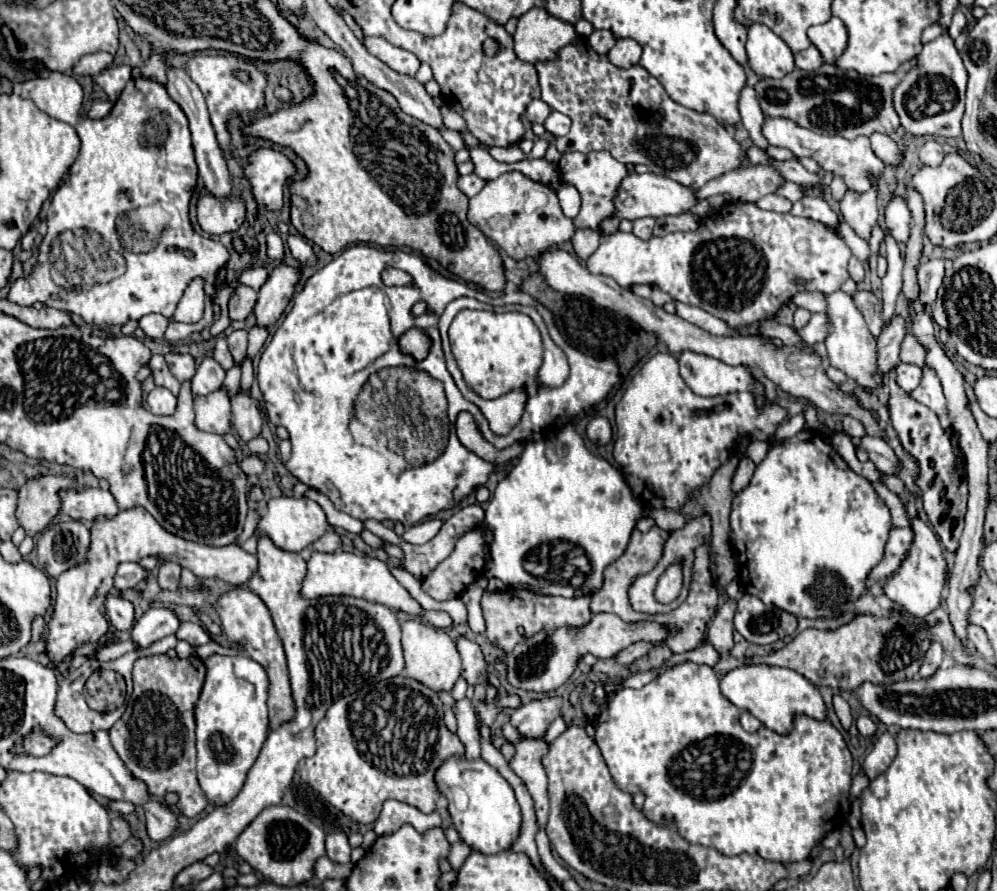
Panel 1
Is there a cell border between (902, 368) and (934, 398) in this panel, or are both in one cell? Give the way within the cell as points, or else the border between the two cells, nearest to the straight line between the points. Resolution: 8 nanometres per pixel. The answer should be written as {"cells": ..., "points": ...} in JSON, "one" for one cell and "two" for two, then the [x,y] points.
{"cells":"two","points":[[909,393],[912,392],[912,390],[915,390],[920,385],[923,374],[921,367]]}

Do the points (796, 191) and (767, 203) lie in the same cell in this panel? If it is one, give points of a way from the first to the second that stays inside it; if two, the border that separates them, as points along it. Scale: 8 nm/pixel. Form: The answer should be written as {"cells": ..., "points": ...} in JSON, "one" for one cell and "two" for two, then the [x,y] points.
{"cells":"two","points":[[776,193],[780,196],[784,196],[785,199],[788,199],[790,200],[790,202],[793,203]]}

